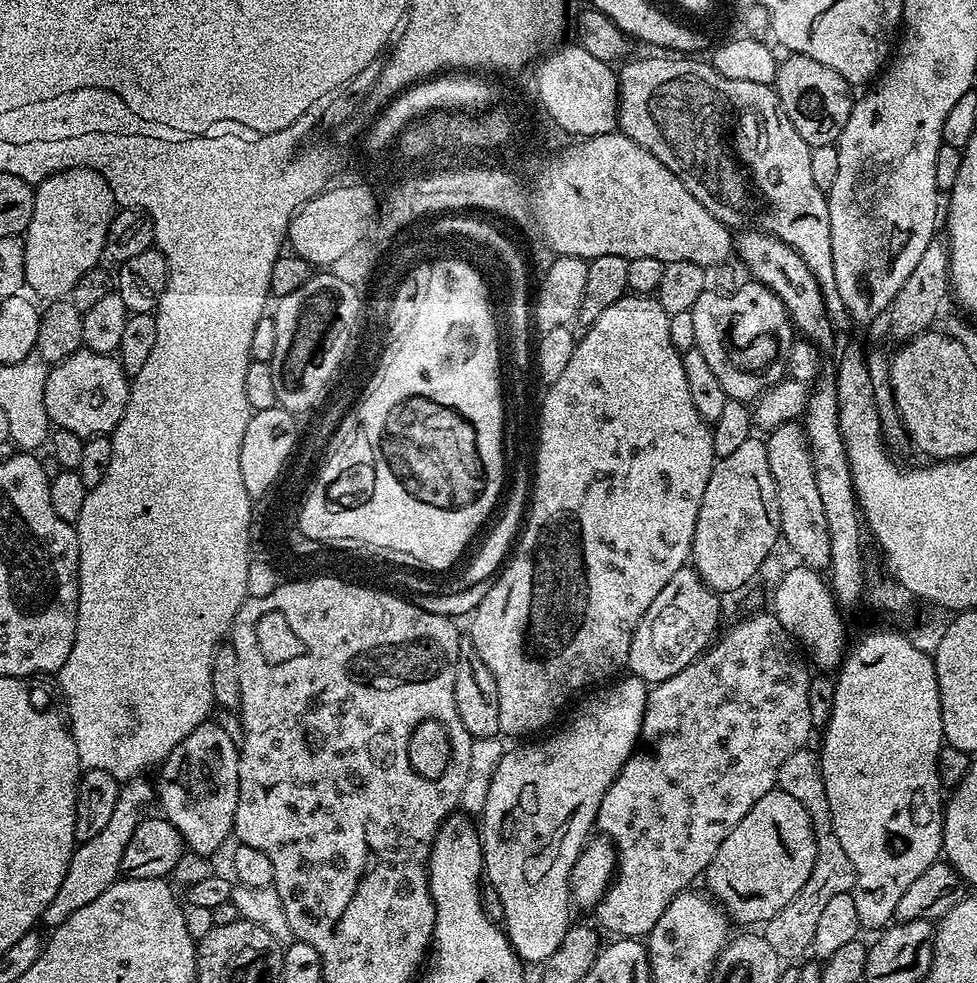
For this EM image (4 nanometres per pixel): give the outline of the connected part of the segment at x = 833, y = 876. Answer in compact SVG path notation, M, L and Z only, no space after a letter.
M805 746L794 750L794 754L790 754L790 758L786 758L786 762L782 762L782 766L776 775L778 787L786 794L791 794L792 797L798 798L798 802L802 802L802 806L806 806L806 814L810 814L810 822L812 823L814 838L816 839L814 870L810 870L810 878L806 878L806 886L802 886L802 890L798 890L798 894L794 894L794 898L790 902L786 902L786 906L782 906L782 910L778 910L778 914L774 914L774 918L765 920L762 925L762 935L766 942L770 944L771 949L778 954L778 958L782 962L803 961L813 951L815 931L820 921L822 910L838 894L851 893L854 886L854 878L856 877L850 857L846 855L846 850L842 850L842 842L838 842L838 834L834 834L834 826L830 818L830 802L826 802L826 786L822 782L820 757L813 749L812 752L810 749L811 747Z

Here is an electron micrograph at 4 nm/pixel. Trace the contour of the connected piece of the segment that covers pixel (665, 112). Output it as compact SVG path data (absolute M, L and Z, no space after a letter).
M676 54L652 55L656 56L644 56L641 60L629 59L619 65L619 131L629 136L634 142L638 142L638 146L642 146L650 154L654 154L654 158L658 158L658 162L666 165L684 183L686 190L690 190L690 194L694 194L694 198L698 198L698 202L702 202L702 206L706 206L706 210L710 210L710 214L717 216L723 224L735 226L739 220L749 220L747 222L749 225L786 242L786 246L790 246L806 262L806 266L810 266L824 295L824 305L833 329L853 327L852 315L846 310L846 302L842 302L842 294L838 294L838 282L834 280L834 249L830 246L830 210L827 195L821 194L816 189L813 179L810 178L809 149L805 148L798 134L792 129L788 115L784 113L784 108L778 102L776 95L772 93L771 87L759 80L723 80L710 70L705 61L703 64L700 58L681 58Z

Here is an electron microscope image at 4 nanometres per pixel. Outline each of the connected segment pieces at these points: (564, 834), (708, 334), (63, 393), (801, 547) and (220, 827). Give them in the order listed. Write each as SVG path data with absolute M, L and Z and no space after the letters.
M628 674L625 677L625 680L613 679L607 686L593 691L593 696L582 701L580 709L573 714L572 724L566 725L561 732L521 743L524 745L513 752L512 749L505 751L486 792L482 813L486 880L500 896L504 907L502 927L516 955L525 965L543 965L550 954L562 946L562 938L566 938L570 927L568 906L572 867L590 840L588 831L593 831L598 806L602 806L602 798L610 782L614 782L624 763L638 747L650 688L634 675Z
M747 283L733 292L705 290L694 302L691 313L695 348L722 382L722 390L730 400L752 402L785 379L794 329L786 306L765 284Z
M81 347L80 351L70 354L70 358L66 358L61 364L49 367L44 398L46 414L56 428L70 430L70 434L78 434L85 438L108 436L126 414L129 387L130 377L115 355L107 352L91 352L90 349Z
M799 423L783 424L771 429L767 433L766 443L770 458L770 474L774 474L774 486L778 494L778 514L780 515L780 534L783 543L792 547L795 558L801 565L817 570L831 569L830 558L830 530L826 522L826 510L822 507L822 497L818 494L818 478L812 468L812 451L808 449L808 442L803 427Z
M205 722L190 730L159 765L158 804L163 819L180 831L187 851L211 857L233 835L232 823L238 806L240 749L224 728Z

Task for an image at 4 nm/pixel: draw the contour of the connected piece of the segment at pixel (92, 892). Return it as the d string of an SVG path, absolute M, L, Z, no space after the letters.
M137 778L135 780L123 781L120 785L120 793L118 794L118 802L114 802L114 811L110 813L110 818L106 822L106 826L102 826L102 830L98 830L98 834L94 834L94 838L77 843L76 851L72 853L68 869L66 870L66 878L62 878L62 886L58 886L58 894L54 894L54 902L50 902L50 906L46 906L42 917L43 923L49 929L57 928L62 922L66 922L66 918L70 918L70 914L74 914L74 910L82 910L82 906L87 906L90 902L94 902L94 898L98 898L98 894L102 894L121 879L122 873L120 863L122 862L122 854L126 854L126 845L130 842L130 834L134 834L136 827L140 825L141 820L145 819L146 812L144 807L154 800L154 784L148 778Z

